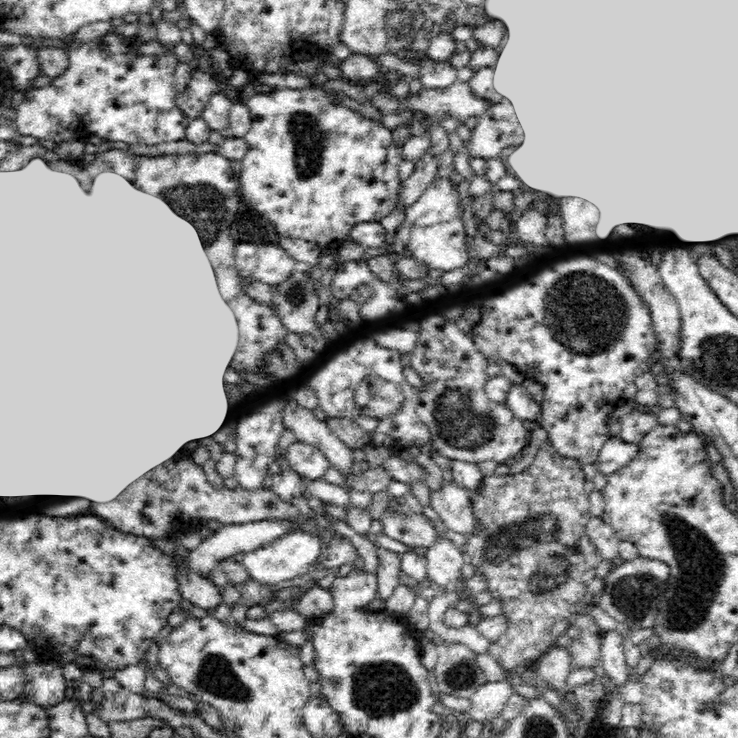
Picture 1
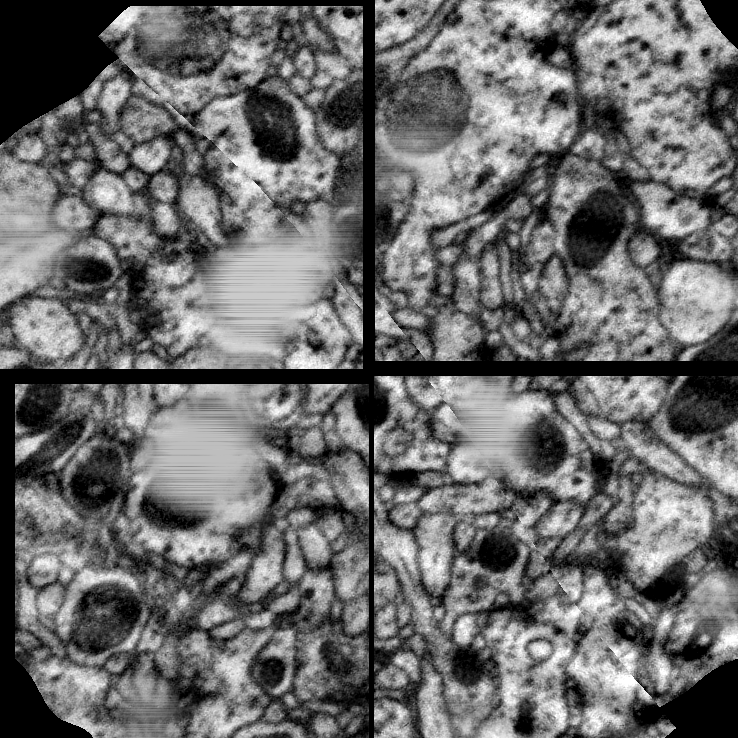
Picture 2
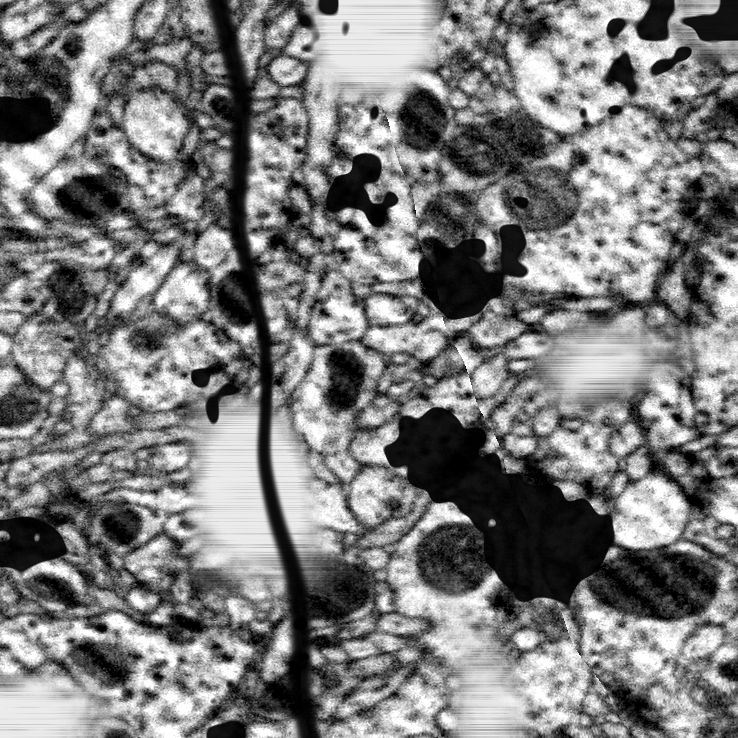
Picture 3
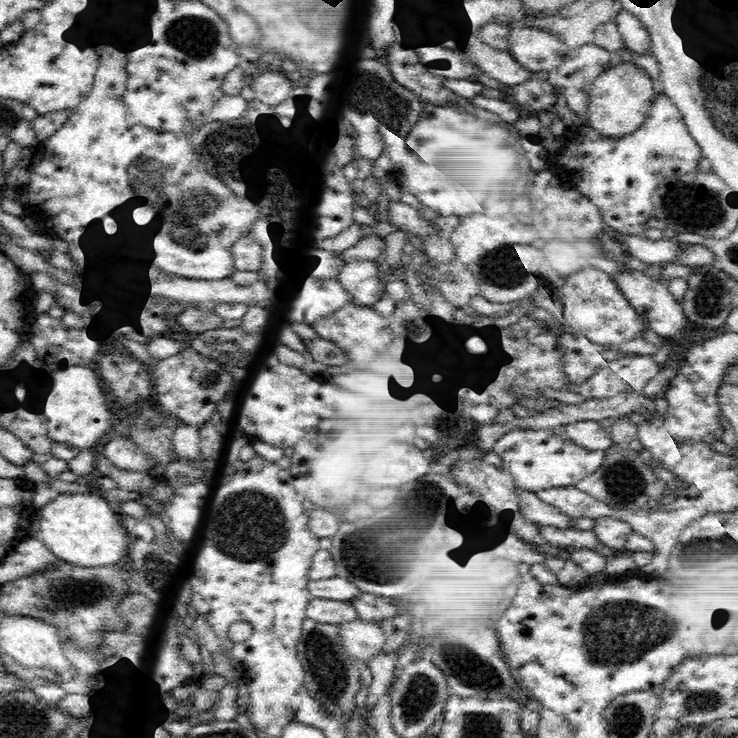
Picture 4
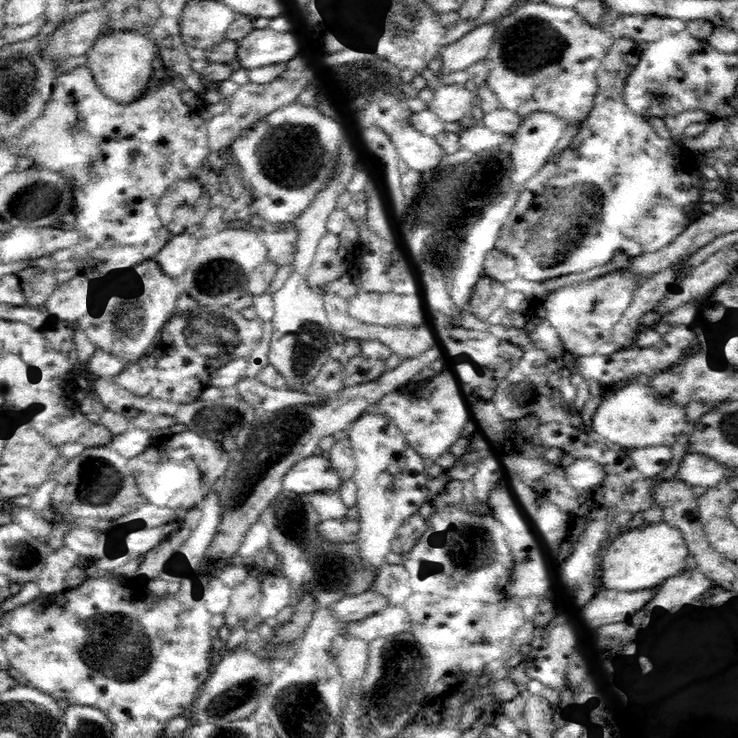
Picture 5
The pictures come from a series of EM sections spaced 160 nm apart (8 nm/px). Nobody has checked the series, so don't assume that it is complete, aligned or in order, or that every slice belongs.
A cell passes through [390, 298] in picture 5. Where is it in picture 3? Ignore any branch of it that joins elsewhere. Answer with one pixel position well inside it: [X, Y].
[425, 340]

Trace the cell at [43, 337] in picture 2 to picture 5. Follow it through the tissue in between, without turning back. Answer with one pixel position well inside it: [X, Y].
[121, 59]

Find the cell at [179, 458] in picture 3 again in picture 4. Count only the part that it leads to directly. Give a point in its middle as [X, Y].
[591, 436]

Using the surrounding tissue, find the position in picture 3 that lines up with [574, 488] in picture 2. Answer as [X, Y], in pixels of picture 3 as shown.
[464, 608]

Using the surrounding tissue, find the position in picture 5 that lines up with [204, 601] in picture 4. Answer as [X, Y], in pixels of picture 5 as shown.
[520, 611]

